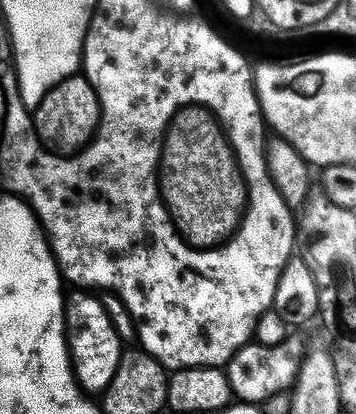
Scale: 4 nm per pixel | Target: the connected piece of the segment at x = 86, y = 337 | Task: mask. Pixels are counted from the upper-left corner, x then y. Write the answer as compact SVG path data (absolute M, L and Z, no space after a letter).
M79 293L83 295L75 295L66 300L65 314L67 316L67 349L71 352L71 365L75 372L76 379L79 380L79 386L84 392L102 393L113 381L113 377L119 368L119 362L123 359L125 350L124 340L120 339L117 329L113 325L113 321L109 317L109 313L105 313L102 298L96 297L91 293Z

